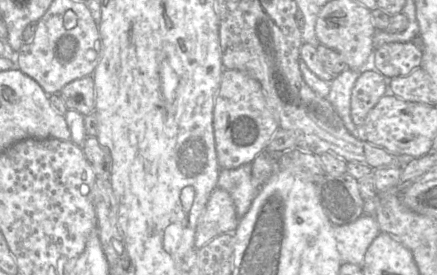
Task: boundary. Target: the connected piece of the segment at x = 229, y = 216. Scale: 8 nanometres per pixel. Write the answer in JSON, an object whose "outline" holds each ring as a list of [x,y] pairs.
{"outline":[[[215,187],[197,222],[194,247],[200,249],[219,235],[233,233],[238,222],[239,218],[230,194]]]}

